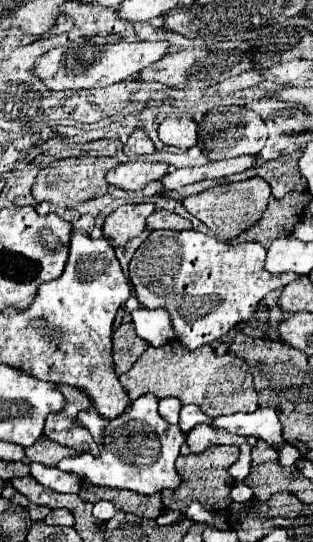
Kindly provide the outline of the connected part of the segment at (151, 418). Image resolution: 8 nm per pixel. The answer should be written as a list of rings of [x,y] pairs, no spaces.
[[[150,395],[134,401],[132,417],[134,419],[130,419],[128,413],[124,413],[114,421],[106,421],[104,417],[98,417],[98,411],[94,407],[82,411],[78,415],[78,421],[88,431],[92,431],[96,443],[102,443],[100,457],[92,457],[90,453],[80,453],[76,457],[60,461],[60,469],[66,473],[74,473],[82,479],[88,479],[94,485],[128,489],[142,495],[154,495],[160,493],[162,489],[176,489],[182,483],[182,479],[176,473],[174,463],[180,455],[180,445],[184,443],[186,435],[178,429],[178,425],[170,425],[158,415],[158,399]]]

